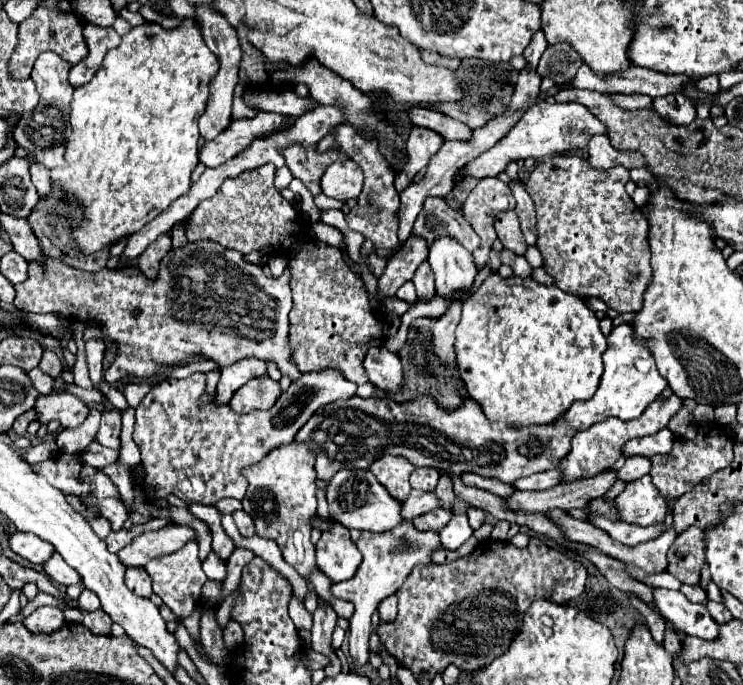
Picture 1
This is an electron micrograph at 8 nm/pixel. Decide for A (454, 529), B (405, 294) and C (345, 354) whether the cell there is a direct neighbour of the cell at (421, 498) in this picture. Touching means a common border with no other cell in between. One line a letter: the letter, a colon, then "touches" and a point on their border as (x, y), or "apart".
A: apart
B: apart
C: apart

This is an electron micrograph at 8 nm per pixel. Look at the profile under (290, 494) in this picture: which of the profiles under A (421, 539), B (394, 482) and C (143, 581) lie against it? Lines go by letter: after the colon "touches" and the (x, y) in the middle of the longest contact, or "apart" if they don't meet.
A: touches (343, 599)
B: apart
C: apart

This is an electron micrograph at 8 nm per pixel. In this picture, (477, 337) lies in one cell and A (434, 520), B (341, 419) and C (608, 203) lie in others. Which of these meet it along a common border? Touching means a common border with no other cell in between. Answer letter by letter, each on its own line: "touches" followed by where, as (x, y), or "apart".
A: apart
B: touches (561, 415)
C: touches (568, 292)

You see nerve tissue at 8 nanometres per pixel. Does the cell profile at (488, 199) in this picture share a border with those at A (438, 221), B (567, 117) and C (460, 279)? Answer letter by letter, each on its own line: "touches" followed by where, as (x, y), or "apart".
A: touches (473, 230)
B: touches (488, 176)
C: touches (475, 259)

